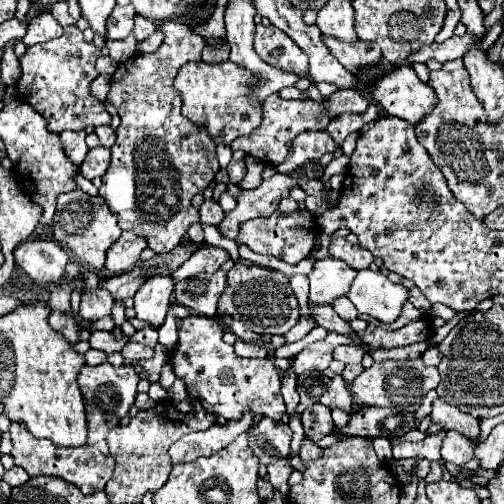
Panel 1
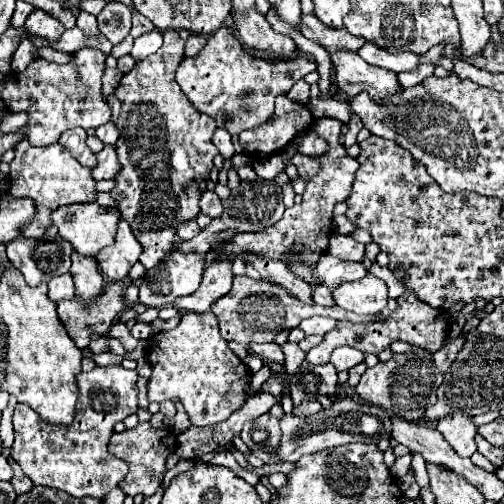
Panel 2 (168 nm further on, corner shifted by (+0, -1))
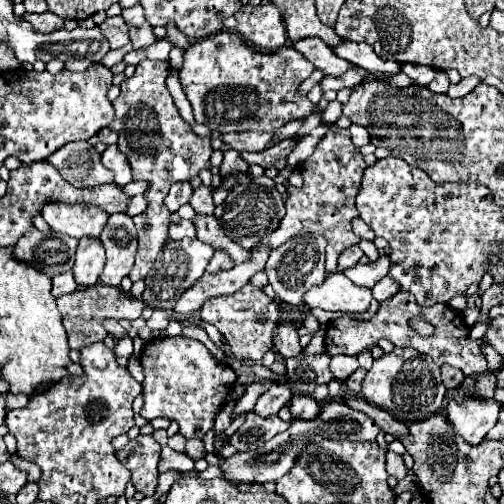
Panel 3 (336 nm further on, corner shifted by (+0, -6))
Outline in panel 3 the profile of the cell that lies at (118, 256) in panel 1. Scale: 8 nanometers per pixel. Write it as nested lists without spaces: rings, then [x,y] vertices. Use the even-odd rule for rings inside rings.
[[[112,214],[108,226],[100,234],[100,242],[106,248],[106,266],[100,274],[100,282],[108,286],[120,286],[120,280],[130,274],[136,256],[136,228],[128,214]]]

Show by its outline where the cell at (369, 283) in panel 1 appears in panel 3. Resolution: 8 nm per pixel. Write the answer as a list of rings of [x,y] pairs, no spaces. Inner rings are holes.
[[[342,272],[330,274],[320,286],[314,286],[304,294],[306,308],[322,308],[342,314],[366,312],[372,302],[372,292],[350,282]]]

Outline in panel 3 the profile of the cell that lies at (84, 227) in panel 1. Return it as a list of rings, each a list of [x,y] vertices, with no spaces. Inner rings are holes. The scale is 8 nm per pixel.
[[[48,202],[40,216],[48,222],[54,232],[62,232],[74,238],[100,236],[106,226],[108,214],[100,206],[88,204],[66,204],[66,202]]]

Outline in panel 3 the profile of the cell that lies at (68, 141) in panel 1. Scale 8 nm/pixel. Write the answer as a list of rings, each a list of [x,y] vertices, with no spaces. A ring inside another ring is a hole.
[[[82,140],[82,142],[70,142],[66,146],[62,146],[60,150],[56,150],[54,154],[50,154],[46,158],[52,166],[56,166],[56,170],[60,170],[60,176],[64,180],[68,180],[72,186],[76,188],[92,188],[92,186],[100,186],[100,184],[110,184],[114,182],[114,176],[112,176],[112,170],[108,170],[102,162],[100,162],[100,152],[88,142],[88,140]]]

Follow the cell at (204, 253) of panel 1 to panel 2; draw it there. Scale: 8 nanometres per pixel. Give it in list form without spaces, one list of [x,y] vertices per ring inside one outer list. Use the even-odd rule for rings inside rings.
[[[322,117],[322,119],[314,121],[312,129],[328,141],[330,149],[320,155],[320,163],[322,163],[320,173],[316,177],[312,177],[312,179],[306,181],[306,191],[304,191],[302,203],[286,209],[284,217],[278,223],[274,223],[272,227],[262,229],[258,233],[238,233],[236,237],[233,237],[230,241],[226,241],[227,244],[223,246],[220,253],[209,250],[208,257],[206,257],[206,261],[208,261],[206,265],[210,265],[210,261],[230,259],[239,254],[276,257],[276,259],[282,261],[286,255],[290,255],[294,251],[296,243],[302,243],[302,253],[296,255],[296,257],[300,257],[302,265],[314,267],[318,263],[318,257],[322,253],[326,253],[326,249],[328,249],[328,237],[326,235],[332,233],[332,209],[334,209],[334,205],[338,201],[346,201],[348,199],[350,189],[352,189],[352,181],[354,181],[354,173],[358,169],[358,161],[352,159],[352,157],[348,157],[346,149],[338,143],[342,125],[344,125],[342,121],[332,119],[332,117]]]

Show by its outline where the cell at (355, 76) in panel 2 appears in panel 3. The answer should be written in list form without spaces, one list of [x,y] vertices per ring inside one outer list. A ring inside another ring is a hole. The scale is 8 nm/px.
[[[302,38],[300,42],[292,44],[292,48],[304,54],[304,58],[308,58],[308,62],[312,62],[314,68],[322,70],[324,74],[342,76],[348,68],[352,68],[348,60],[338,58],[320,38]]]

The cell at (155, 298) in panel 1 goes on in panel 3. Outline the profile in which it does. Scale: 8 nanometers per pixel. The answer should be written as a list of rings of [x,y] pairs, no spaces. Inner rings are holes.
[[[182,238],[178,242],[168,240],[164,244],[164,250],[158,254],[154,268],[148,272],[146,282],[146,290],[142,294],[142,300],[152,306],[152,308],[160,308],[160,310],[172,310],[176,300],[180,298],[180,294],[184,290],[188,290],[194,282],[200,280],[200,276],[204,274],[210,258],[214,254],[214,248],[196,240],[196,238]]]

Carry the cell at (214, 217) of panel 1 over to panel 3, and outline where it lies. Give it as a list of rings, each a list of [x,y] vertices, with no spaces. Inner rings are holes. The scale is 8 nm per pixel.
[[[198,186],[198,188],[194,188],[192,198],[190,198],[190,206],[192,206],[198,214],[214,214],[212,188],[208,188],[208,186]]]

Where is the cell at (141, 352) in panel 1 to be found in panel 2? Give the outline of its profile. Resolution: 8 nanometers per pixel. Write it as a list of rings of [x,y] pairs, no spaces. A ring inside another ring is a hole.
[[[125,323],[113,324],[108,333],[110,333],[110,337],[117,338],[126,347],[128,353],[132,353],[136,349],[136,339],[131,335]]]

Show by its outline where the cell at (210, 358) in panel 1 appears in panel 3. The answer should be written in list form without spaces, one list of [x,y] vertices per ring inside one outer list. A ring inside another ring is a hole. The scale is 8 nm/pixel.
[[[186,336],[150,340],[140,354],[140,362],[146,374],[142,382],[142,418],[146,418],[148,422],[160,416],[174,420],[178,422],[180,434],[184,438],[202,438],[210,428],[214,428],[218,408],[230,394],[236,376],[224,362],[214,362],[202,342]]]

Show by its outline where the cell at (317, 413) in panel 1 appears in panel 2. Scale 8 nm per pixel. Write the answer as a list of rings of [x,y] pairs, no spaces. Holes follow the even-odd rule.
[[[306,401],[306,403],[302,403],[300,407],[294,407],[294,413],[300,415],[300,417],[308,417],[308,415],[318,413],[320,409],[322,409],[322,405],[320,405],[318,401]]]

